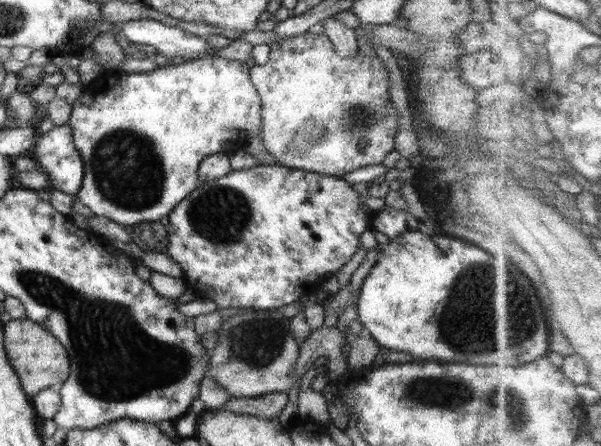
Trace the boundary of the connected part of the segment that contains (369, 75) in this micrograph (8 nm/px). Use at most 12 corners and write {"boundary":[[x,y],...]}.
{"boundary":[[326,35],[249,68],[278,165],[382,164],[400,116],[377,56]]}

